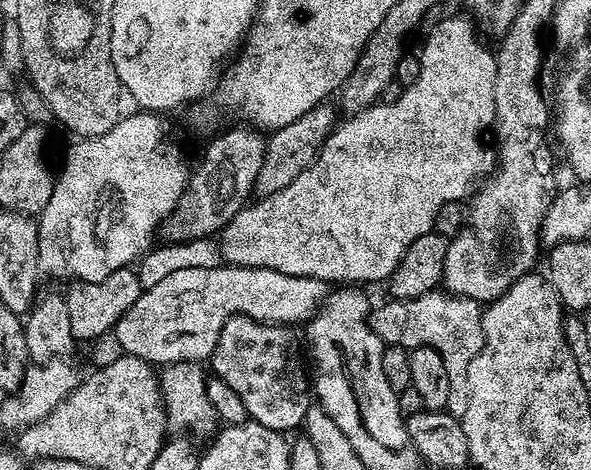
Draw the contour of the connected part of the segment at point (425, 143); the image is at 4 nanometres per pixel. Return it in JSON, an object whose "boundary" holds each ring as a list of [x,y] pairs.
{"boundary":[[[469,17],[466,18],[442,18],[431,28],[426,43],[423,44],[422,50],[420,49],[420,76],[416,79],[416,84],[403,89],[400,100],[396,104],[387,106],[375,104],[367,110],[351,113],[347,117],[350,119],[343,126],[342,123],[335,125],[329,140],[322,145],[314,163],[304,172],[300,172],[300,176],[296,176],[296,180],[292,180],[288,188],[280,188],[280,192],[272,192],[272,196],[251,201],[242,207],[242,211],[233,220],[226,223],[225,228],[220,232],[220,249],[223,259],[229,265],[259,266],[276,272],[284,272],[288,276],[315,278],[327,284],[333,284],[333,282],[338,282],[334,284],[385,283],[389,279],[392,271],[400,264],[404,252],[412,244],[412,240],[434,230],[434,221],[440,208],[444,208],[444,204],[449,202],[462,202],[475,189],[479,179],[487,173],[486,150],[482,147],[482,133],[485,130],[487,133],[494,124],[494,89],[496,88],[498,60],[495,51],[489,50],[478,39],[479,27]]]}

